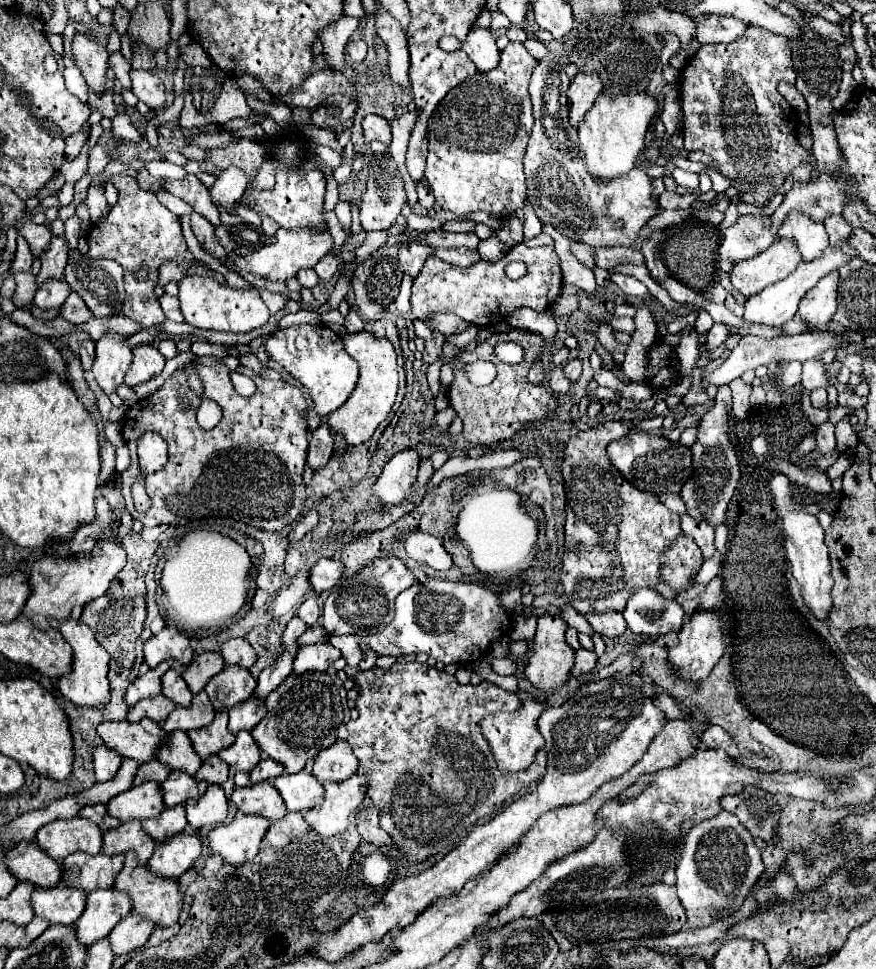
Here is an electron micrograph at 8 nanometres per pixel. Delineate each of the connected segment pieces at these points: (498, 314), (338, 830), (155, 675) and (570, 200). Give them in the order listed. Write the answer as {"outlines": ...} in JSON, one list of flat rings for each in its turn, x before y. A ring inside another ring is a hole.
{"outlines":[[[520,243,497,262,477,262,473,266,461,268,439,260,437,256,427,258,419,276,413,282,411,312,415,318,425,320,439,312,451,312,476,326,490,326,492,321,501,321,517,308,531,308,545,312,561,294,563,274,559,266,559,256,553,246,530,248],[513,261,523,261,529,270,523,278,511,280,505,274,505,267]],[[353,774,343,782,323,782,325,800,319,808,311,808,305,812,307,824,321,836,337,836,343,834,349,826,349,816,355,812,367,790,367,778]],[[165,660,159,666,147,670,143,676,137,676,131,686,127,688,125,700,127,706,133,706,135,702,139,702,141,698,149,698,149,696,157,696,161,692,161,676,171,668,173,660]],[[549,52,543,60,539,60,529,82,535,126,523,160,527,198,539,220,557,228,567,238,585,242,593,248,631,246,637,242,641,228,655,216,657,208,657,202,651,196,653,184,647,176,649,166,643,162,639,168,611,180,593,176,585,166,577,130,569,122,568,88,565,64,559,56]]]}

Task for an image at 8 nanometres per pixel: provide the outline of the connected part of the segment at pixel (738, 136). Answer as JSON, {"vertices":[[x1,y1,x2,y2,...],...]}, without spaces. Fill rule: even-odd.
{"vertices":[[747,26,745,34,729,44,703,44,697,54,689,60,685,70,681,72,681,108,685,116,683,124,683,140,685,150,703,150,713,160,719,162,721,174,731,182,733,188,741,192,741,198,747,204,765,206,773,196,773,172,781,170,789,174,795,166,811,160,809,152,797,142,797,114,789,106,789,102,777,92,777,84,781,80,795,84,795,68,793,54,789,48,789,40,777,34,767,34,767,30,759,30,755,26],[701,112,709,114,709,122,701,122]]}

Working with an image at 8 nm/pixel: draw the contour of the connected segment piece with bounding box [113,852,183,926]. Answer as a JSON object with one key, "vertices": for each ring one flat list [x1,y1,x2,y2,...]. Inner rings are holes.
{"vertices":[[135,852,125,854,123,870,117,874,113,886,119,890,127,890,127,894,131,894,131,900,133,900,133,912,137,912,139,916,151,918,157,926,171,926,179,920,179,912,183,906,183,890,179,886,179,880,153,874,149,866,139,864]]}

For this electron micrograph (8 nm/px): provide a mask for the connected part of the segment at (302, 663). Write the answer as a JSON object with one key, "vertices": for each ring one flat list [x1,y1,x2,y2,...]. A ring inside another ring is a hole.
{"vertices":[[329,642,305,644,297,652,293,670,297,674,303,674,305,670,327,670,337,658,341,658,341,652,337,648,333,648]]}

